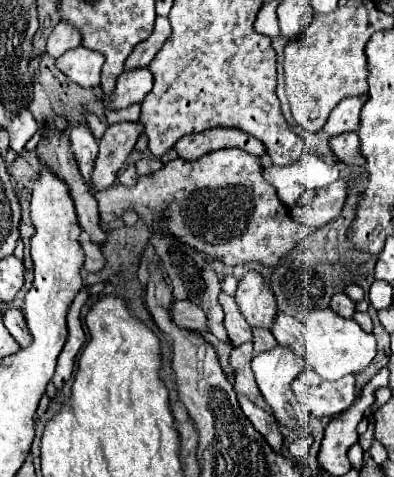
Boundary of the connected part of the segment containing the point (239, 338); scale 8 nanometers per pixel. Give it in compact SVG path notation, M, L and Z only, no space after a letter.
M220 293L220 305L224 309L224 327L228 331L230 343L234 347L238 347L246 341L252 341L252 327L246 323L242 313L238 311L238 307L234 303L234 297L230 297L226 293Z

